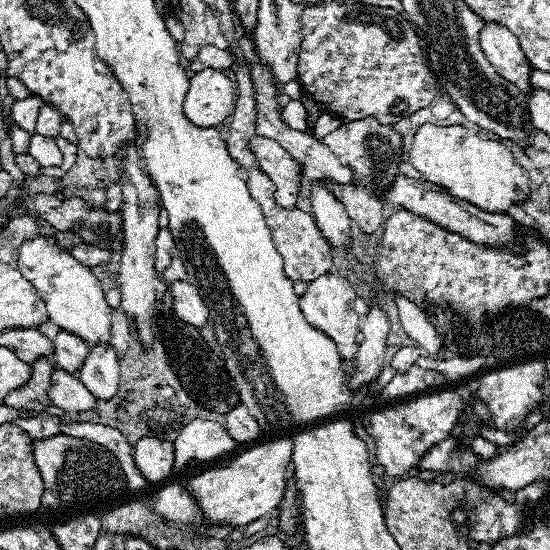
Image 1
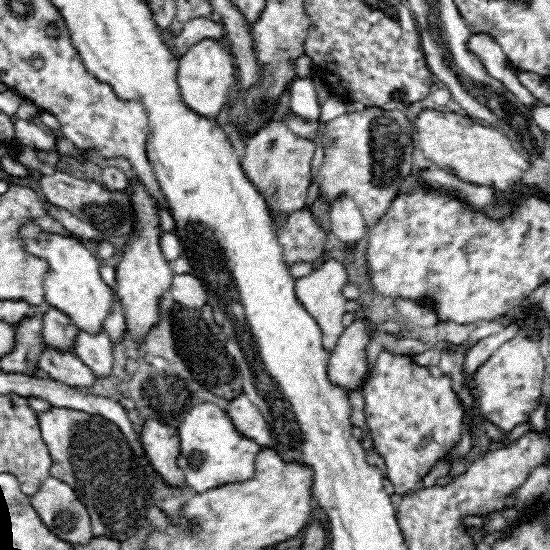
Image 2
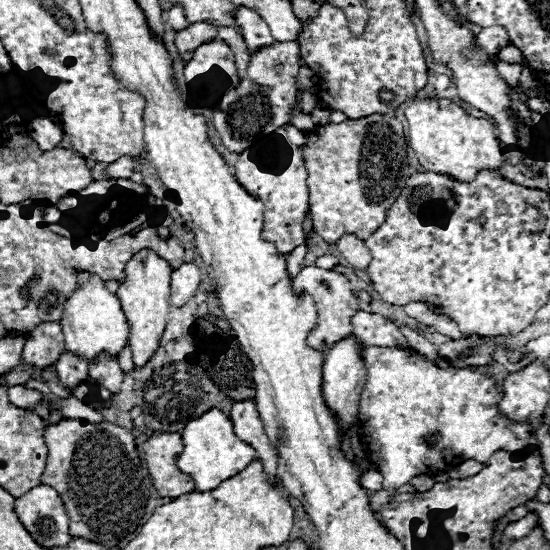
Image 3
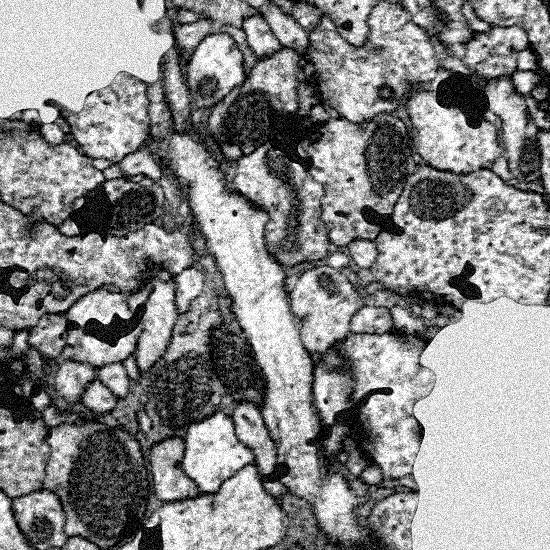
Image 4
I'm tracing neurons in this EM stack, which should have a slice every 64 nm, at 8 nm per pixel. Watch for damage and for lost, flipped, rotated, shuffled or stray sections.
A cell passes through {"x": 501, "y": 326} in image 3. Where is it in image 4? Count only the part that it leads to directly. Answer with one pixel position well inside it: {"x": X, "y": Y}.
{"x": 481, "y": 246}

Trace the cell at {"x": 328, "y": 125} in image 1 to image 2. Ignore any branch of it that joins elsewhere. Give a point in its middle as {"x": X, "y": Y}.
{"x": 334, "y": 108}

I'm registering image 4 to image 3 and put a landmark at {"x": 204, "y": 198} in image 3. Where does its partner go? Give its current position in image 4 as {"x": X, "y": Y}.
{"x": 207, "y": 202}

